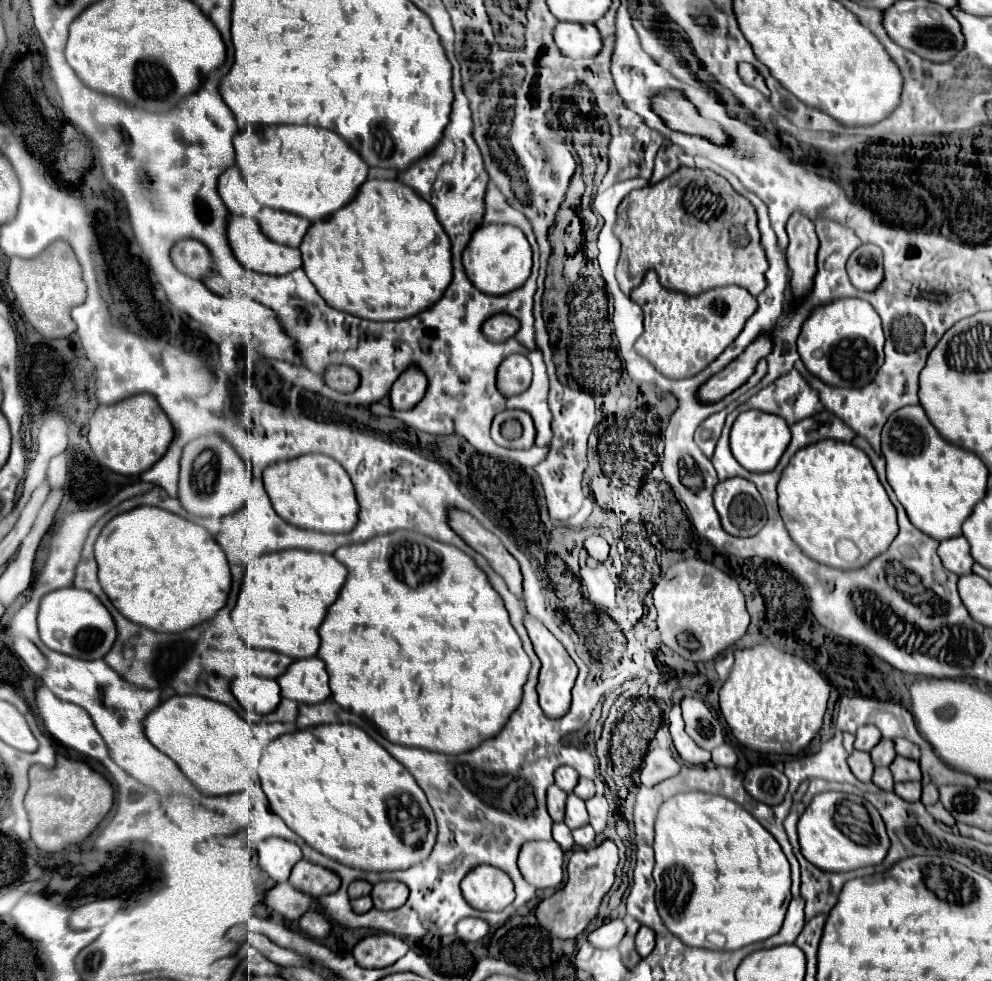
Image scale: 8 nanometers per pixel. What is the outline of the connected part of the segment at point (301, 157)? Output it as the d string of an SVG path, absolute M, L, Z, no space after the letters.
M274 126L244 130L234 136L242 176L262 206L320 220L346 206L368 178L368 164L342 136L316 126Z

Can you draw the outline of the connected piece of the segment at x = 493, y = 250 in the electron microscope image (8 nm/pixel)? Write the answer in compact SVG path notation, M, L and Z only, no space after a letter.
M482 224L464 248L462 264L478 290L486 294L508 294L528 280L532 268L532 250L520 228L512 224Z

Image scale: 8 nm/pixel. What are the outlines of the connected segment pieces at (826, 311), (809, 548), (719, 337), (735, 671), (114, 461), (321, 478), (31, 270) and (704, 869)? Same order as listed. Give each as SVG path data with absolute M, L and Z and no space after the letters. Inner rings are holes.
M838 298L816 306L802 324L798 336L798 354L808 372L828 384L846 388L858 388L874 378L884 360L882 346L884 334L880 316L866 300L860 298Z
M822 440L798 450L782 472L778 506L786 530L804 554L832 568L862 568L872 558L886 552L898 534L896 508L880 484L870 458L850 442ZM842 538L848 538L856 545L840 558L836 542ZM857 551L860 551L858 560Z
M654 270L646 272L642 284L632 290L630 298L644 312L644 332L636 340L636 352L660 374L674 380L702 372L736 340L744 322L756 312L756 298L740 286L722 286L698 296L688 296L684 292L664 288Z
M774 646L736 650L732 672L720 688L720 710L734 738L756 752L796 756L822 728L830 684L804 660Z
M136 394L112 406L98 406L92 414L88 432L88 442L98 462L104 468L124 476L136 476L152 468L168 450L172 438L174 430L168 416L150 394Z
M304 454L274 462L264 470L264 488L272 508L288 524L316 532L350 532L358 520L358 500L348 472L326 454Z
M58 240L46 248L36 258L10 258L8 266L8 284L20 304L26 320L38 330L44 338L68 338L76 332L76 324L70 318L70 310L86 300L86 284L82 280L82 268L64 240Z
M706 792L668 798L656 818L656 906L664 926L684 944L708 950L738 950L774 936L790 904L790 862L774 836L740 804Z

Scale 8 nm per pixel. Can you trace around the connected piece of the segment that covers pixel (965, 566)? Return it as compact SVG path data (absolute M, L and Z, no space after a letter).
M964 536L942 540L940 548L938 548L938 554L942 558L944 568L948 568L950 572L956 572L958 576L972 572L974 558L970 554L970 544Z

